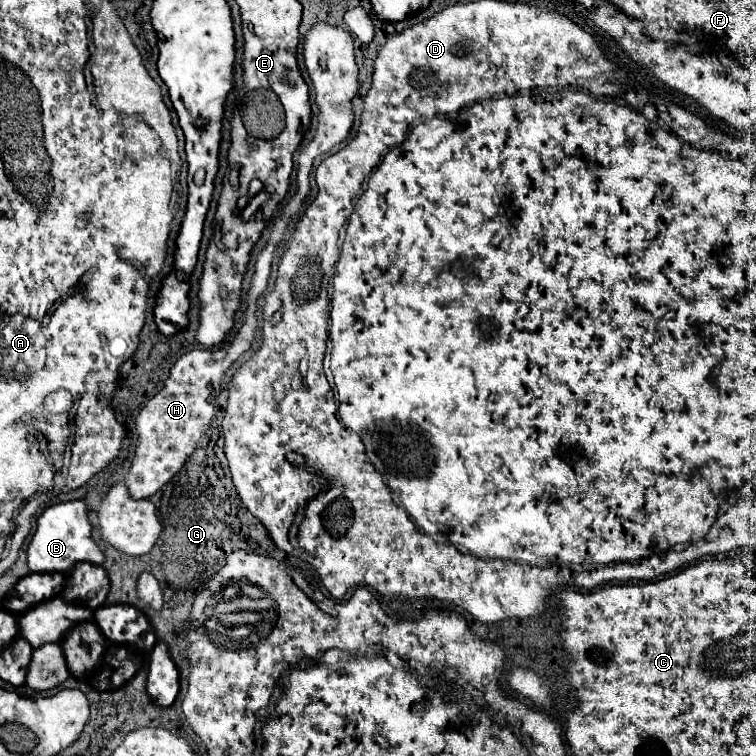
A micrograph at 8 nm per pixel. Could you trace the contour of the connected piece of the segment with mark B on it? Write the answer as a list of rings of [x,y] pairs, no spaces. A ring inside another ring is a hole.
[[[67,501],[47,507],[39,519],[35,535],[27,549],[27,563],[33,573],[67,573],[73,569],[75,563],[89,561],[89,563],[103,563],[103,553],[91,537],[91,525],[87,519],[87,507],[83,501]]]

